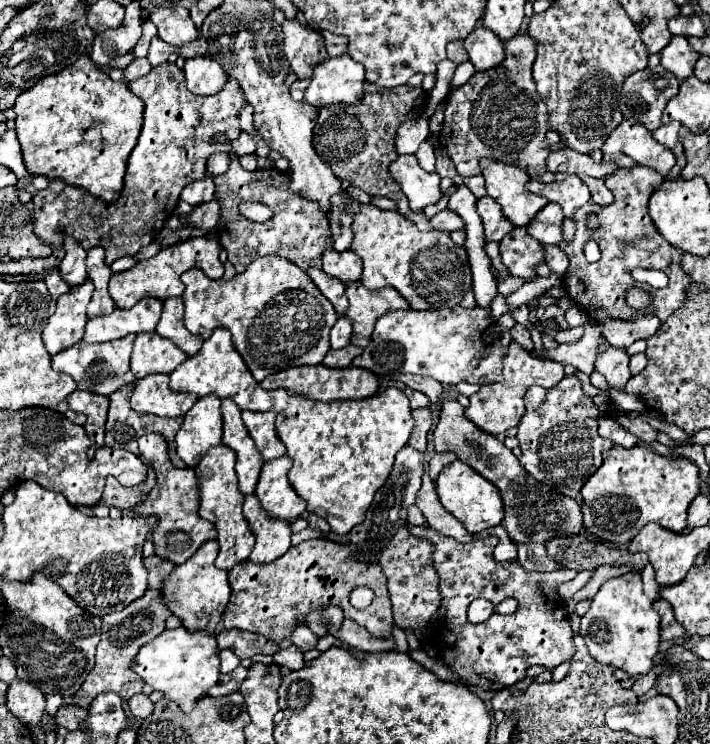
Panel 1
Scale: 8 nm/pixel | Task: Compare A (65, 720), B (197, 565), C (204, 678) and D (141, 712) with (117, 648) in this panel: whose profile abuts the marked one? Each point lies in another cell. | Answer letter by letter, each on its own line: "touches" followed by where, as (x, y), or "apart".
A: touches (79, 706)
B: touches (164, 603)
C: touches (137, 653)
D: touches (134, 695)

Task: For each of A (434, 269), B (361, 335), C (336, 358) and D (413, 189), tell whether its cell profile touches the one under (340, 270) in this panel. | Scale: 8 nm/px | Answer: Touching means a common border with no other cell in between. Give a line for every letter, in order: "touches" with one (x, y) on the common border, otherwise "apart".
A: touches (361, 261)
B: touches (352, 281)
C: apart
D: apart

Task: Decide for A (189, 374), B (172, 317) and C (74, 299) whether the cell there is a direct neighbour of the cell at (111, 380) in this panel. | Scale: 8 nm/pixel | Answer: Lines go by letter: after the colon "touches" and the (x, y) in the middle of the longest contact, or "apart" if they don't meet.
A: apart
B: apart
C: touches (67, 348)

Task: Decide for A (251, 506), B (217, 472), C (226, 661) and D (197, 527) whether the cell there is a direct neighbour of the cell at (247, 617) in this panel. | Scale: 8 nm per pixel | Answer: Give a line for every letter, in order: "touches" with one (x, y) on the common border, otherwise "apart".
A: touches (270, 561)
B: touches (237, 563)
C: apart
D: apart

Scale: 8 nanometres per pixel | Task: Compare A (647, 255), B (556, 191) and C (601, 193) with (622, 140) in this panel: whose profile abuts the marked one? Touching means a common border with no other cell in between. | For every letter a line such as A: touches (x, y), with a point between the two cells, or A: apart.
A: touches (652, 168)
B: apart
C: apart

